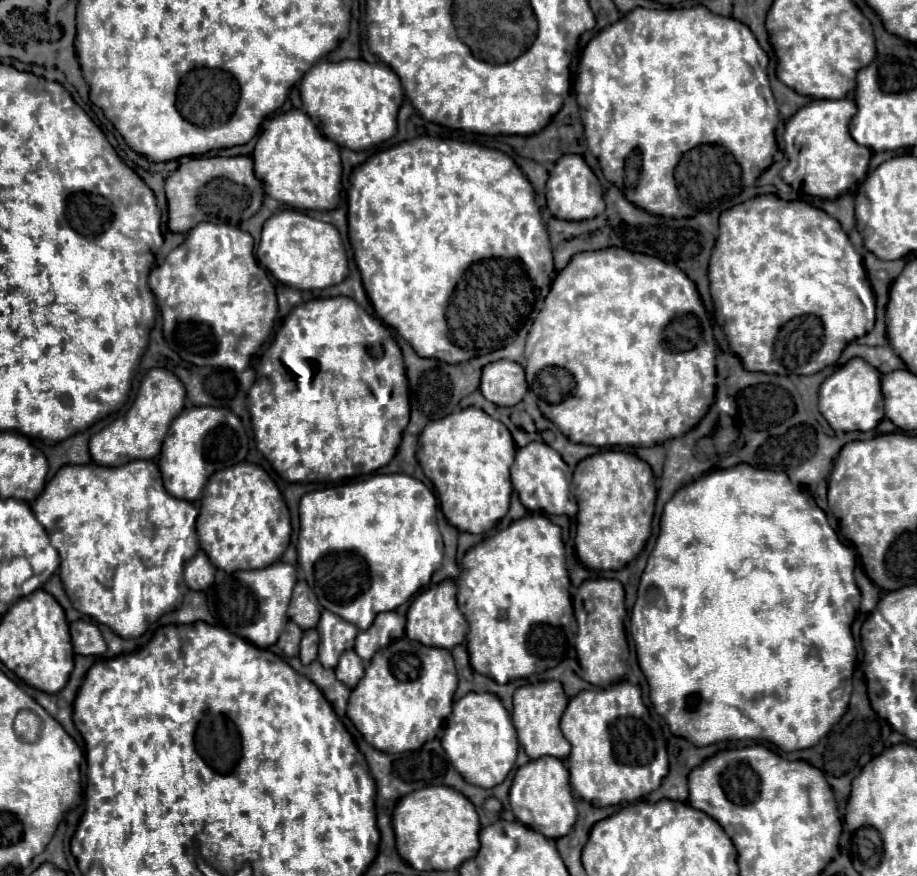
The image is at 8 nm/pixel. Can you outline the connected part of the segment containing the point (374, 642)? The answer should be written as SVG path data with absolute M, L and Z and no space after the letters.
M396 611L378 614L368 630L358 632L354 650L368 664L378 648L384 648L393 640L398 640L405 635L405 624L405 617Z

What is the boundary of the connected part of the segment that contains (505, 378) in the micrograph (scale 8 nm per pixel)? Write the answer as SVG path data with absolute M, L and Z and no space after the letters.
M510 360L490 362L482 370L480 392L496 406L516 406L528 390L524 368Z

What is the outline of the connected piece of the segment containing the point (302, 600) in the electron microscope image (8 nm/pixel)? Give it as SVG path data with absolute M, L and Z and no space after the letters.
M298 580L296 588L294 588L292 602L290 602L290 608L288 608L288 618L292 622L296 622L302 630L314 628L320 620L318 600L316 600L314 592L310 592L310 588L304 580Z

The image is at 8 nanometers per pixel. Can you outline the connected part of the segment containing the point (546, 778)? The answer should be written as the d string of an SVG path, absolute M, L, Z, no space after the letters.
M544 756L520 766L510 788L510 806L522 824L544 834L546 838L566 836L576 822L576 806L564 762L552 756Z

